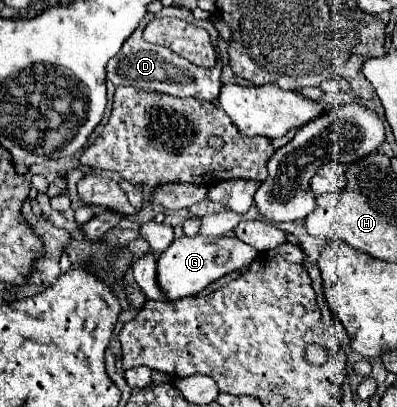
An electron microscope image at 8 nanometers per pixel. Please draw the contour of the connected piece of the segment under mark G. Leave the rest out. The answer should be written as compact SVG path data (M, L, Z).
M182 236L174 240L158 258L156 262L156 280L162 288L168 302L176 302L188 296L194 296L202 292L210 282L222 278L224 274L230 274L234 270L246 268L252 264L252 260L258 256L258 252L240 242L238 238L204 238L204 236Z

